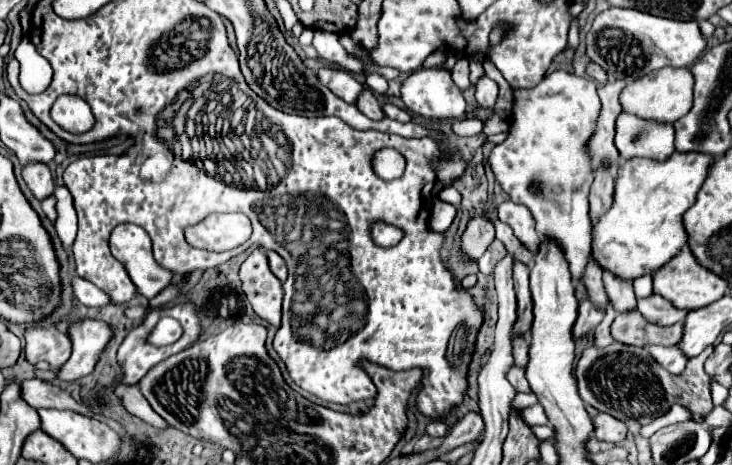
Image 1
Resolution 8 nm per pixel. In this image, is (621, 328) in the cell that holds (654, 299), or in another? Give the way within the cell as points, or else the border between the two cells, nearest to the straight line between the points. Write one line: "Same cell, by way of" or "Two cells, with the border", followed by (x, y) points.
Two cells, with the border (636, 309), (639, 310), (640, 315), (643, 315), (650, 323), (655, 323), (659, 326), (669, 327), (676, 323), (683, 323)

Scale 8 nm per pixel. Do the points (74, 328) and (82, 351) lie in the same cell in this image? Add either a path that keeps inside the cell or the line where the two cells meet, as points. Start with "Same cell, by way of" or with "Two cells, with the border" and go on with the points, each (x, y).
Same cell, by way of (78, 340)

